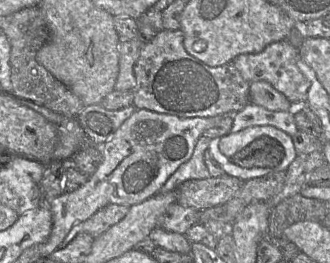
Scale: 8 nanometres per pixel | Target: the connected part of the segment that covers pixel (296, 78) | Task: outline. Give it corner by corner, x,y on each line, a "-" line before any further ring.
288,39
273,42
259,53
245,53
237,56
233,62
242,77
249,83
255,81
269,82
276,90
286,96
293,106
307,102
310,82
298,67
300,53
297,46

